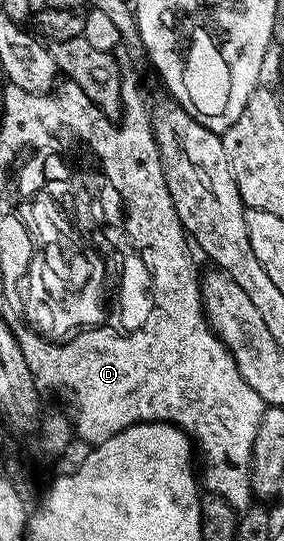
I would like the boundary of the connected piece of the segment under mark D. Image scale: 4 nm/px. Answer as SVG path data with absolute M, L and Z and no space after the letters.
M126 73L121 81L121 103L123 107L123 115L127 117L127 124L119 124L116 128L110 126L93 126L93 130L89 130L89 134L93 134L94 138L90 141L96 149L99 150L102 161L105 163L105 169L108 177L111 179L113 186L113 195L109 199L115 206L125 206L125 210L131 210L131 217L134 221L132 226L113 226L113 238L108 249L115 252L118 248L122 249L129 236L133 234L133 239L138 240L139 237L144 239L147 256L145 261L148 262L150 274L153 277L154 290L154 310L151 316L147 317L147 322L141 328L133 333L116 332L117 334L108 334L105 328L85 328L80 332L74 333L65 342L61 340L53 340L57 342L48 342L45 338L32 338L29 330L25 326L18 325L16 327L17 339L19 340L19 348L23 348L23 357L27 359L27 368L31 368L33 379L37 381L38 387L42 391L45 390L66 390L69 393L69 406L73 409L71 413L71 426L83 441L88 444L96 444L107 441L111 436L115 436L119 432L123 432L128 426L134 426L140 422L169 422L173 426L179 426L190 439L195 443L196 449L199 451L199 474L203 479L203 486L208 493L223 496L223 500L227 500L227 504L231 504L231 508L238 512L246 510L251 505L251 463L253 460L253 445L255 444L255 434L261 423L260 417L253 416L249 418L249 398L251 400L257 398L255 388L251 388L251 384L247 384L247 380L243 378L239 368L229 349L222 344L221 338L209 327L209 319L205 316L205 305L201 302L201 278L199 270L197 274L197 266L193 263L193 254L189 251L191 247L190 239L185 233L184 226L181 225L179 216L175 212L175 204L171 198L171 192L167 187L166 174L163 172L162 157L159 156L159 144L155 140L153 130L152 107L148 106L148 94L143 91L139 82L139 78L135 74Z

